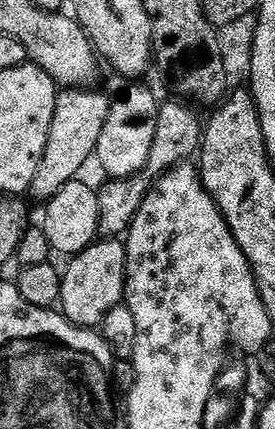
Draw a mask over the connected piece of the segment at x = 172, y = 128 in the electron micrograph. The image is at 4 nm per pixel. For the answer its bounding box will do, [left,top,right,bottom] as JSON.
[97,99,204,239]

